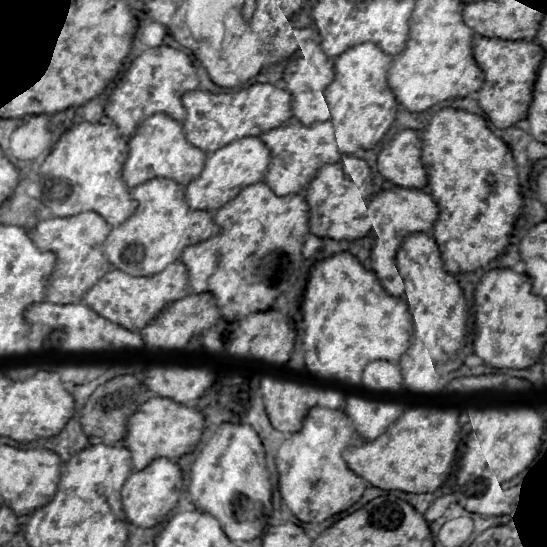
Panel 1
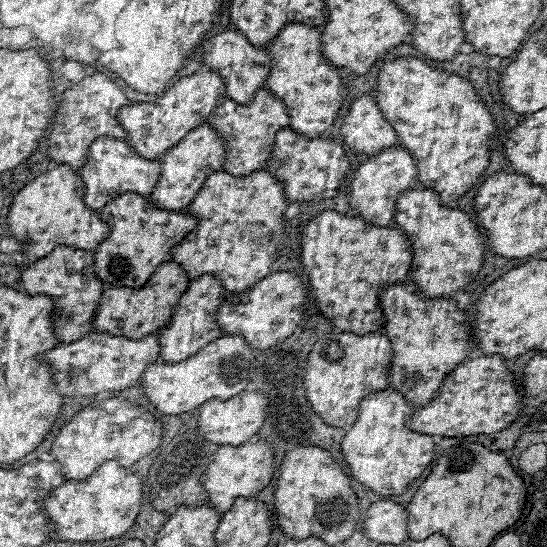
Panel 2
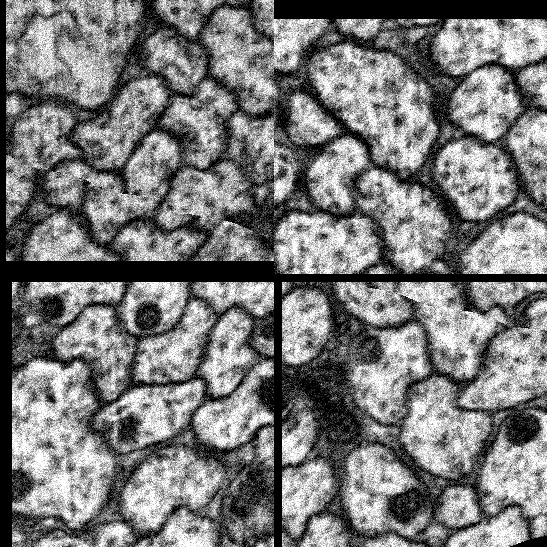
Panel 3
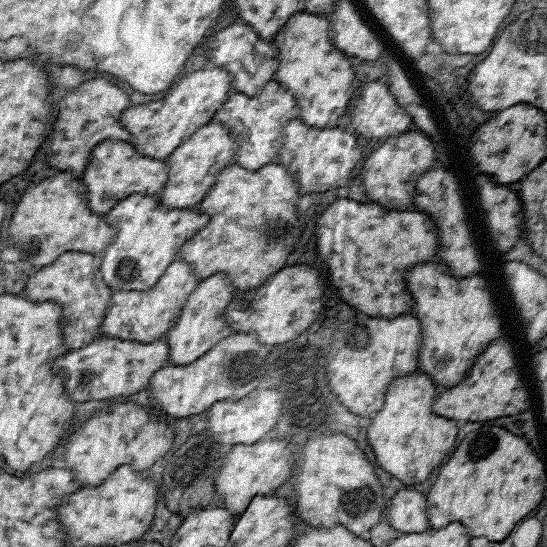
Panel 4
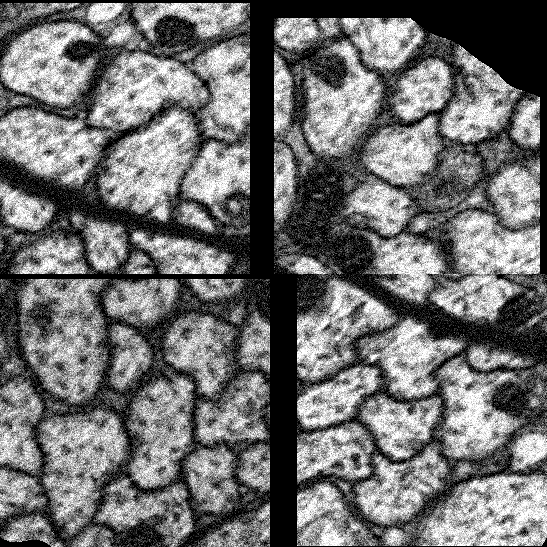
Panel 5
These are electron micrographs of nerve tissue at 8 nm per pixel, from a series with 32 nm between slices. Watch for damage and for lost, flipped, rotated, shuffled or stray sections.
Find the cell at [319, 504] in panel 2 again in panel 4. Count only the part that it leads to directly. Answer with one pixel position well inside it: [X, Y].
[337, 484]

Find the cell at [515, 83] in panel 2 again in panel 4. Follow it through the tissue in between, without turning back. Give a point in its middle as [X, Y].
[545, 57]

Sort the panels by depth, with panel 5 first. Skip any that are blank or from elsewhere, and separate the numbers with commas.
5, 1, 3, 4, 2

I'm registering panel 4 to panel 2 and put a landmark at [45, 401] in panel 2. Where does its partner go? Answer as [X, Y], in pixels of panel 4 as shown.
[59, 408]

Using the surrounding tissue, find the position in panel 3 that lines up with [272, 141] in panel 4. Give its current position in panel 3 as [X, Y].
[220, 136]

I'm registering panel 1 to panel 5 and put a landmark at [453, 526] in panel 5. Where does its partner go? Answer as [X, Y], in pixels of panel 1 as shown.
[92, 53]

